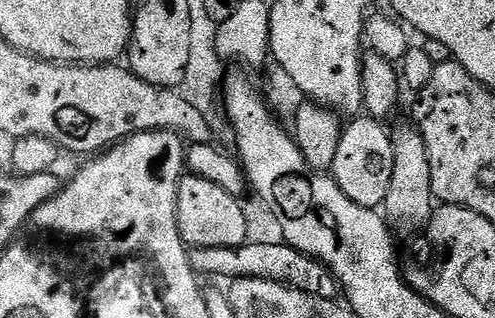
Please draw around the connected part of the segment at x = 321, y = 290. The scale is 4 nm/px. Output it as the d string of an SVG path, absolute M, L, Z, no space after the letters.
M247 241L238 247L227 249L203 249L202 247L190 250L189 260L198 276L218 275L224 281L234 279L267 279L279 283L292 285L297 291L312 295L316 299L337 299L340 287L337 279L317 259L295 250L283 241L277 243L253 243Z

